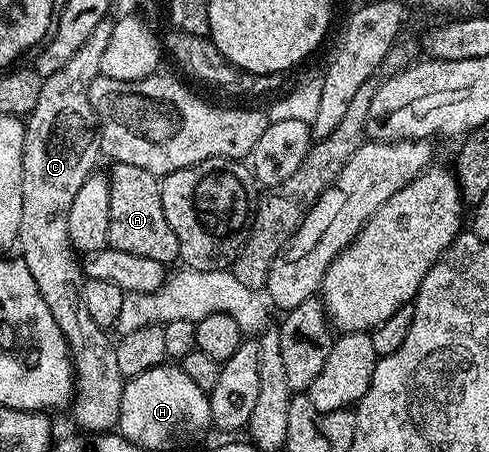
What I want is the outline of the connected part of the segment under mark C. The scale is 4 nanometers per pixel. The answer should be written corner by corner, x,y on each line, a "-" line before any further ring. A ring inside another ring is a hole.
105,19
94,27
90,37
58,67
50,76
43,78
38,91
38,103
34,103
31,113
27,114
24,126
24,154
22,155
22,223
18,238
19,256
30,267
30,275
34,275
34,283
38,283
38,291
42,299
46,299
46,307
50,307
50,315
58,327
62,327
62,335
68,340
68,351
72,355
72,367
76,371
78,388
70,402
72,417
76,420
76,429
86,433
107,433
115,430
120,423
122,407
122,391
125,378
118,371
118,355
113,338
108,338
105,326
94,323
90,319
90,311
86,311
86,302
82,300
82,287
86,280
81,262
74,252
68,238
70,223
70,206
74,204
74,195
82,188
82,183
97,168
96,157
101,156
98,144
98,126
96,112
90,103
90,83
101,76
102,51
106,51
106,43
110,43
113,22

